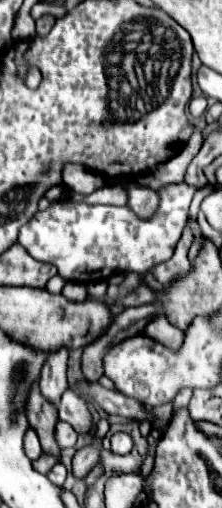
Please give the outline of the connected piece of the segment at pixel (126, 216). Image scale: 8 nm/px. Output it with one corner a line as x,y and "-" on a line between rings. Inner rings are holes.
169,184
159,190
161,204
151,220
137,218
129,208
119,206
87,206
53,202
47,210
37,212
21,230
17,242
35,258
57,266
59,276
69,282
101,282
113,274
137,272
141,274
141,262
145,272
153,266
169,260
181,238
187,222
189,204
197,188
181,184

